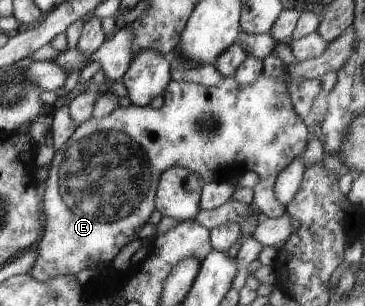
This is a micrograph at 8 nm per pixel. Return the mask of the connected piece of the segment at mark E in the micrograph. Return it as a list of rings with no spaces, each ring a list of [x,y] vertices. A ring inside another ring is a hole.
[[[258,75],[258,78],[250,84],[238,84],[233,76],[222,77],[215,85],[205,87],[201,84],[189,83],[188,81],[175,81],[170,79],[166,88],[162,91],[163,104],[161,108],[153,109],[146,105],[145,107],[137,107],[130,105],[128,107],[116,107],[110,114],[99,119],[88,119],[81,122],[70,134],[70,137],[58,148],[49,164],[48,174],[45,180],[45,189],[43,193],[43,213],[45,214],[45,223],[42,230],[42,238],[37,244],[33,265],[27,270],[26,274],[30,275],[38,282],[55,277],[56,275],[71,274],[75,275],[83,268],[91,269],[96,272],[101,271],[104,267],[113,264],[119,257],[119,250],[136,239],[134,233],[147,223],[148,216],[155,209],[154,197],[159,174],[168,167],[184,167],[192,172],[198,173],[205,182],[224,182],[232,180],[240,176],[245,171],[251,170],[258,176],[258,182],[251,188],[252,204],[258,208],[258,212],[262,212],[265,217],[274,218],[285,213],[285,206],[278,202],[273,194],[273,186],[278,174],[281,170],[292,162],[293,158],[302,155],[306,148],[307,142],[310,140],[308,129],[303,123],[296,111],[293,109],[293,102],[290,100],[287,86],[284,81],[279,78],[265,77]]]

